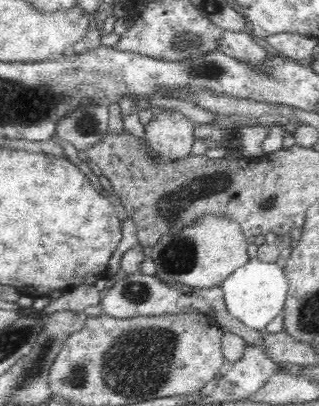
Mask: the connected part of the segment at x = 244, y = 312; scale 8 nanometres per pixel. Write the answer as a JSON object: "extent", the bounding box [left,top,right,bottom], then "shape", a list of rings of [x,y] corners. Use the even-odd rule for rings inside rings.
{"extent":[221,257,289,330],"shape":[[[257,257],[237,268],[221,284],[223,304],[227,312],[246,327],[264,330],[285,307],[289,284],[283,268],[274,262],[262,262]]]}

